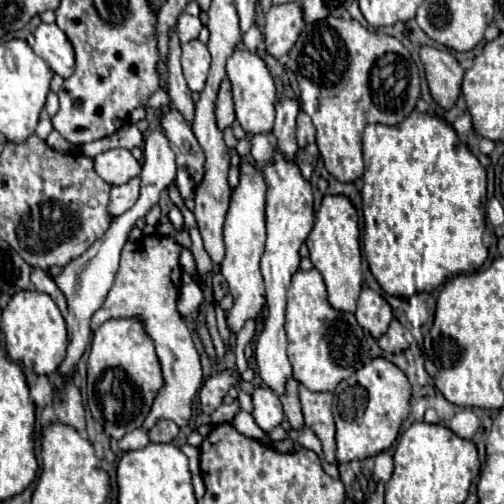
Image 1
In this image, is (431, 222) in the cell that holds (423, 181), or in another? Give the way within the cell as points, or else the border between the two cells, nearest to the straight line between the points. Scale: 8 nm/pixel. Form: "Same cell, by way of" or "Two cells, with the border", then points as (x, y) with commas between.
Same cell, by way of (411, 191), (420, 213)

